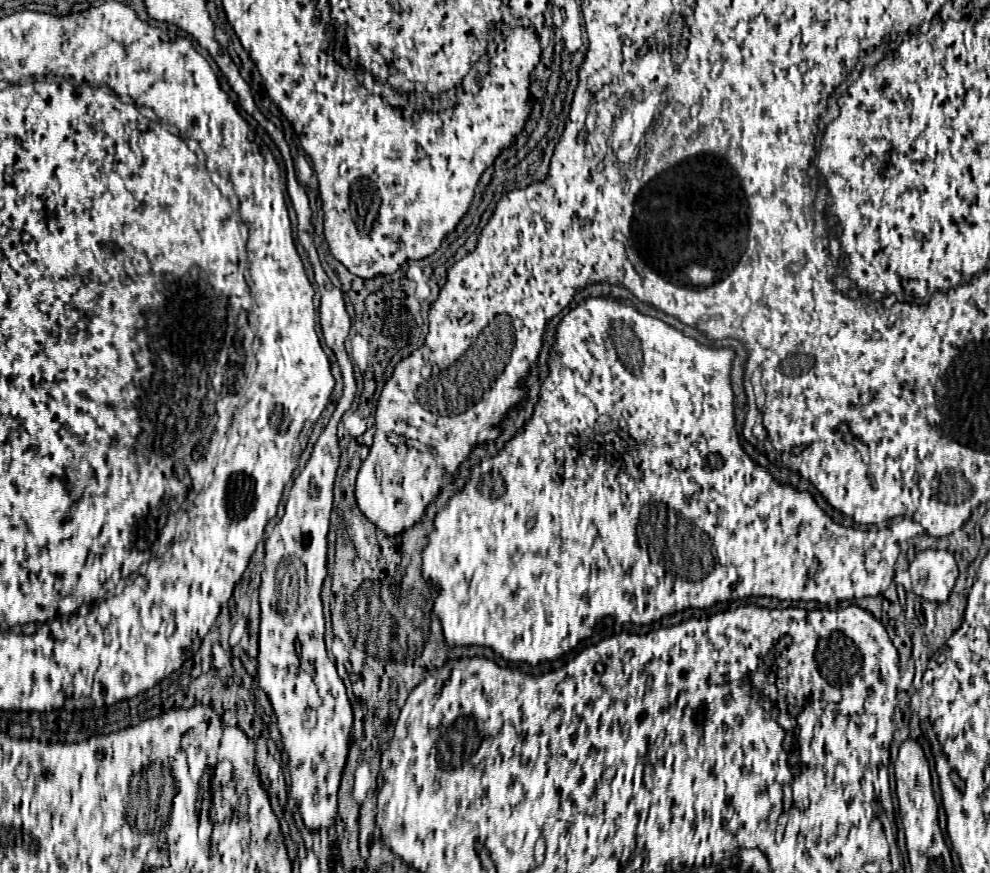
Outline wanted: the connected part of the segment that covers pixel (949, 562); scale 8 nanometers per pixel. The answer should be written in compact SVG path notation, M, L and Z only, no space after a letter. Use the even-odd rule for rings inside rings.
M923 550L909 566L913 592L929 602L945 602L957 580L957 562L947 550Z

